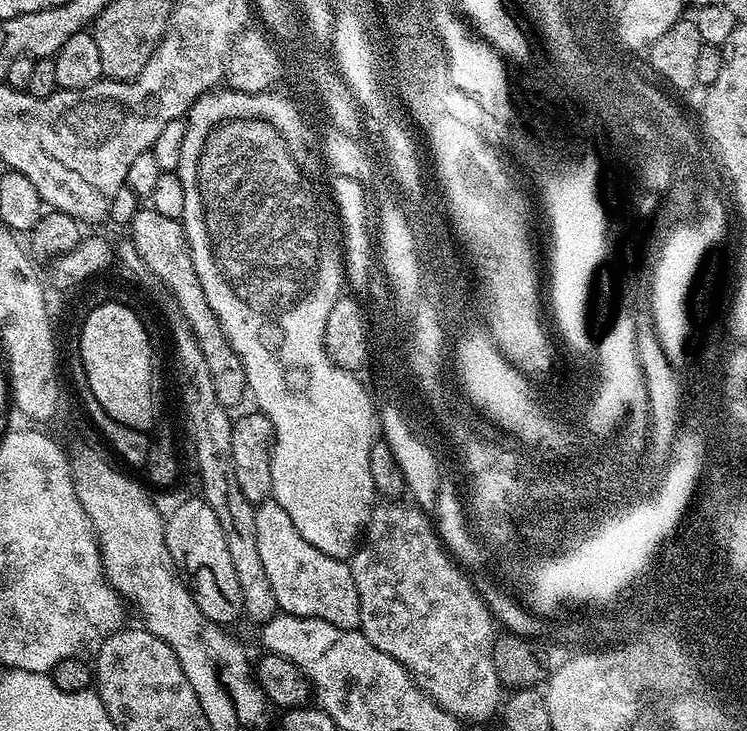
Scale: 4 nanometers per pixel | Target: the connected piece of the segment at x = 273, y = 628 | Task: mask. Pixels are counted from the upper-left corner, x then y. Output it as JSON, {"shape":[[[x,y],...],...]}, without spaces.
{"shape":[[[277,614],[270,620],[263,621],[260,640],[273,656],[286,658],[294,666],[298,666],[304,677],[308,679],[311,691],[322,694],[326,702],[336,702],[338,684],[348,682],[348,672],[356,672],[358,664],[364,664],[366,654],[374,652],[372,643],[364,637],[364,633],[350,628],[339,628],[325,620],[306,618],[305,616],[289,616]]]}

